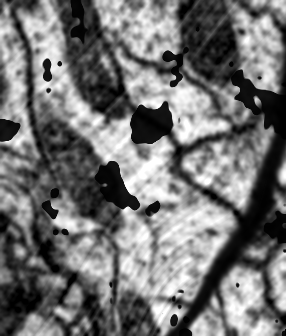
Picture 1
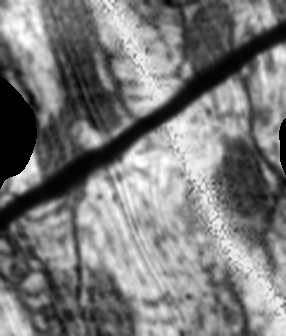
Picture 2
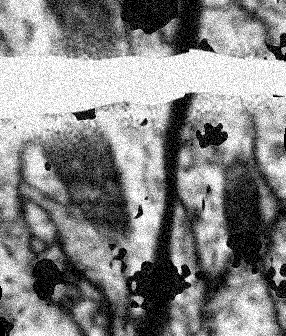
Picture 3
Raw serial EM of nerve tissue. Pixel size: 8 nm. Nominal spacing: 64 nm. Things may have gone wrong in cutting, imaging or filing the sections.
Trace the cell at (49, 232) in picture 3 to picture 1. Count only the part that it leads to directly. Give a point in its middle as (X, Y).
(11, 200)

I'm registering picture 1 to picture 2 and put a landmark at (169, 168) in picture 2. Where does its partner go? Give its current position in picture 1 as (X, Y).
(204, 200)

